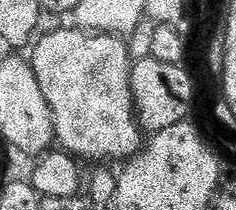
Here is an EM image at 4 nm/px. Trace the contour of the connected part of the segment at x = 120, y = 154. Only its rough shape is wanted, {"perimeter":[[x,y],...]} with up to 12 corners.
{"perimeter":[[61,26],[31,45],[55,143],[81,161],[142,147],[134,56]]}

